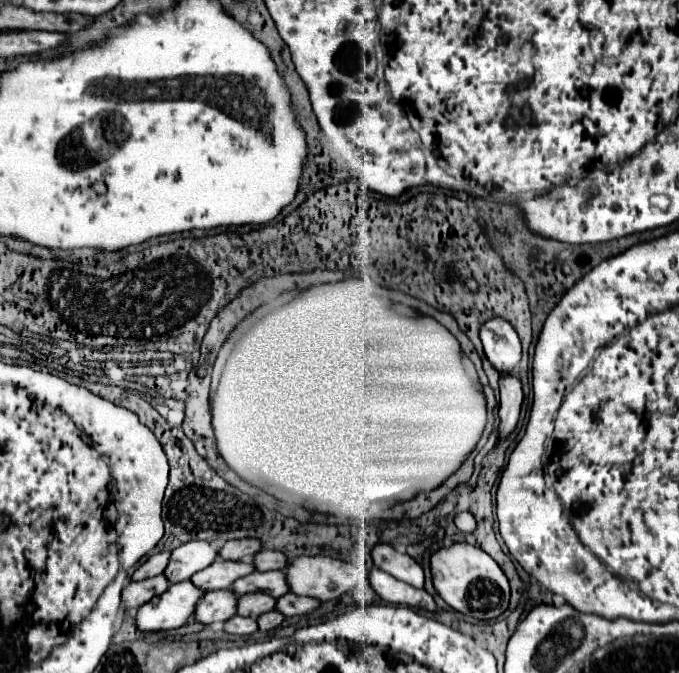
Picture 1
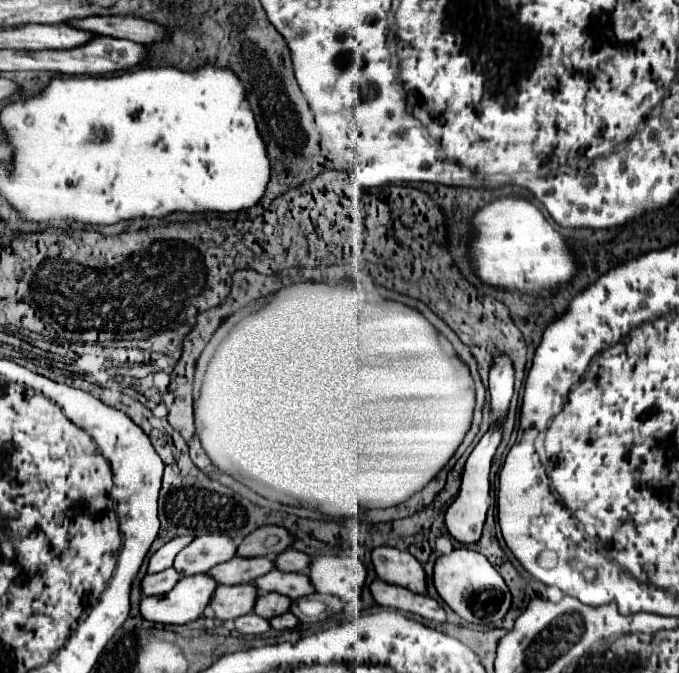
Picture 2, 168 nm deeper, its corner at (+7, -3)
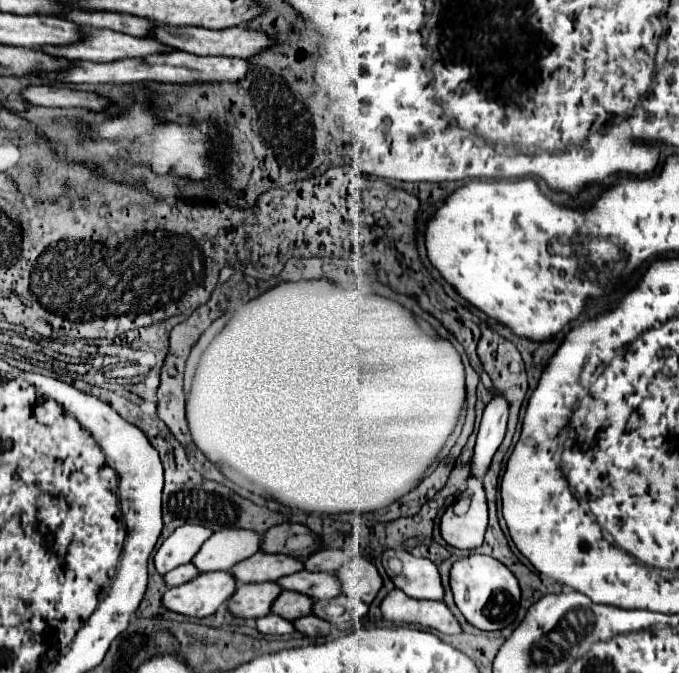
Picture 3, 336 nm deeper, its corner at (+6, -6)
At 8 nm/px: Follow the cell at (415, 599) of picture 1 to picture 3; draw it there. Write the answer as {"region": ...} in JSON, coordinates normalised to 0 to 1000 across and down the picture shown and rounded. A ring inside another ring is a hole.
{"region":[[[577,875],[560,899],[563,911],[574,923],[592,923],[607,929],[622,929],[642,935],[648,941],[672,944],[677,941],[677,929],[663,911],[663,905],[651,893],[616,893],[595,884],[589,875]]]}

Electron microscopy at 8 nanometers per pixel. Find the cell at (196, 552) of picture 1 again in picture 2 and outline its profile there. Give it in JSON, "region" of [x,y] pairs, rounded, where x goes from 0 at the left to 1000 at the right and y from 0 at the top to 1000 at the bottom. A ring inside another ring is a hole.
{"region":[[[305,793],[290,796],[284,808],[272,811],[258,832],[261,850],[272,853],[296,853],[308,850],[314,841],[328,838],[349,826],[349,805],[331,793]]]}

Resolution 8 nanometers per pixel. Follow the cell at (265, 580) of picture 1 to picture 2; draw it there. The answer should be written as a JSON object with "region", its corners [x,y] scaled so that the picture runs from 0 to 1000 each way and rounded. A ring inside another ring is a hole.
{"region":[[[402,847],[390,856],[384,856],[378,862],[378,874],[384,874],[384,880],[414,880],[426,889],[443,889],[452,883],[461,883],[464,874],[455,862],[452,853],[437,853],[437,850],[414,850],[414,847]]]}

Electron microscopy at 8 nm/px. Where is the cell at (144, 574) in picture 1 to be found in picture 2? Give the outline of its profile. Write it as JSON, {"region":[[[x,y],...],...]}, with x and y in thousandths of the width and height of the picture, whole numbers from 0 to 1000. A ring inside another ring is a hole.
{"region":[[[261,796],[255,802],[249,802],[246,808],[240,808],[222,829],[219,829],[219,844],[216,850],[219,853],[228,853],[228,850],[237,850],[243,844],[252,844],[255,841],[255,832],[258,826],[278,808],[284,805],[287,796]]]}

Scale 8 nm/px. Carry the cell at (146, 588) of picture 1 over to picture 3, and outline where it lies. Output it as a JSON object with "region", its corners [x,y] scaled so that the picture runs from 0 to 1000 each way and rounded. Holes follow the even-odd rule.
{"region":[[[274,837],[274,840],[265,840],[265,842],[253,845],[250,851],[244,851],[242,866],[244,866],[244,872],[262,872],[289,854],[292,854],[292,845],[283,837]]]}

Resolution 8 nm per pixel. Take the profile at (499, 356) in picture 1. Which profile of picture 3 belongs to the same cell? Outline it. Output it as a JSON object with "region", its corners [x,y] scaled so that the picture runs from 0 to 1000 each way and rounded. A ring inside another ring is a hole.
{"region":[[[728,587],[713,608],[701,664],[698,664],[698,685],[695,685],[695,703],[701,709],[713,709],[725,685],[725,676],[742,655],[745,632],[748,632],[748,608],[751,599],[745,599],[742,587]]]}

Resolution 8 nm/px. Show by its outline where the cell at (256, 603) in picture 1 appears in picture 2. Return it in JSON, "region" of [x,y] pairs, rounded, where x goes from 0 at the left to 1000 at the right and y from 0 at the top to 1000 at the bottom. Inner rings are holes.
{"region":[[[396,880],[396,883],[384,883],[378,889],[376,912],[399,921],[402,915],[426,909],[426,900],[429,900],[429,889],[426,886],[417,886],[417,883],[408,883],[408,880]]]}

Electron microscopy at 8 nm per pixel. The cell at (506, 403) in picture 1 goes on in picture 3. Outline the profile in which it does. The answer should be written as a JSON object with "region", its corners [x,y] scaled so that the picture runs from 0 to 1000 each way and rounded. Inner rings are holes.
{"region":[[[692,706],[686,733],[695,736],[692,756],[686,759],[686,765],[672,765],[666,756],[657,756],[648,777],[654,804],[672,816],[707,813],[719,783],[719,747],[710,712],[698,712]]]}

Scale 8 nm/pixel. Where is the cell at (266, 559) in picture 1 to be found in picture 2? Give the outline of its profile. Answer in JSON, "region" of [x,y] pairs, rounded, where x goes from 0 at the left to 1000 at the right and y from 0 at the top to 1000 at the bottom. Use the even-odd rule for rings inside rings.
{"region":[[[426,814],[420,823],[408,826],[408,844],[411,847],[420,847],[420,850],[455,850],[455,841],[458,841],[458,826],[452,826],[449,820],[440,820],[440,817],[432,817]]]}

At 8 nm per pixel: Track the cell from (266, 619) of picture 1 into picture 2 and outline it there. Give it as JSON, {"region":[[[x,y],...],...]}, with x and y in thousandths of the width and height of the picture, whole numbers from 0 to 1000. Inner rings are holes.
{"region":[[[423,909],[423,912],[414,912],[408,918],[399,918],[399,930],[405,936],[429,936],[429,933],[437,933],[440,930],[440,918],[434,912]]]}

